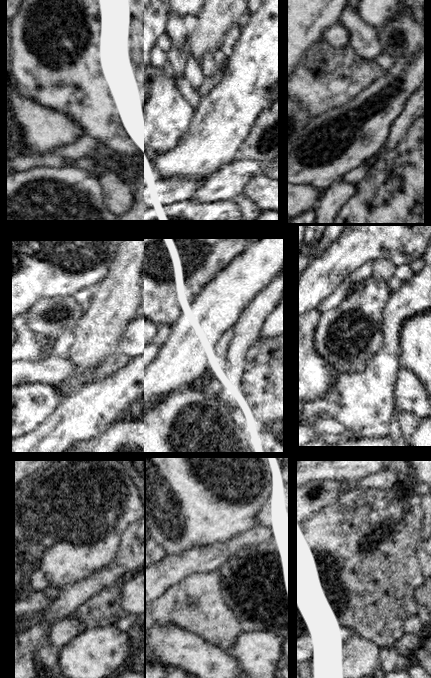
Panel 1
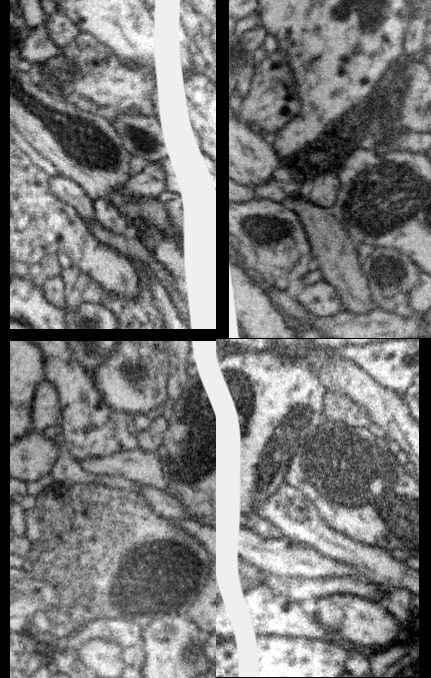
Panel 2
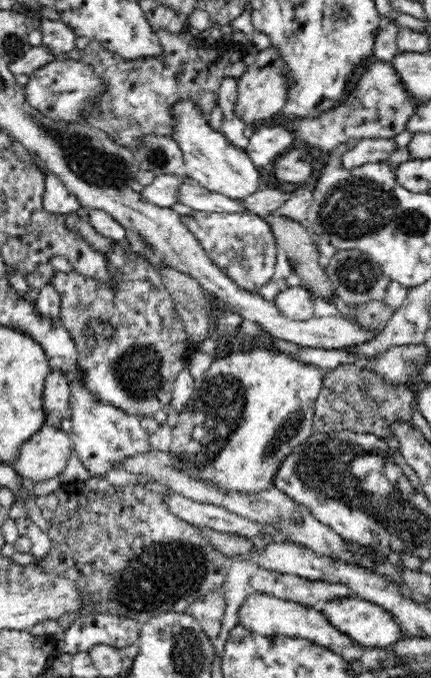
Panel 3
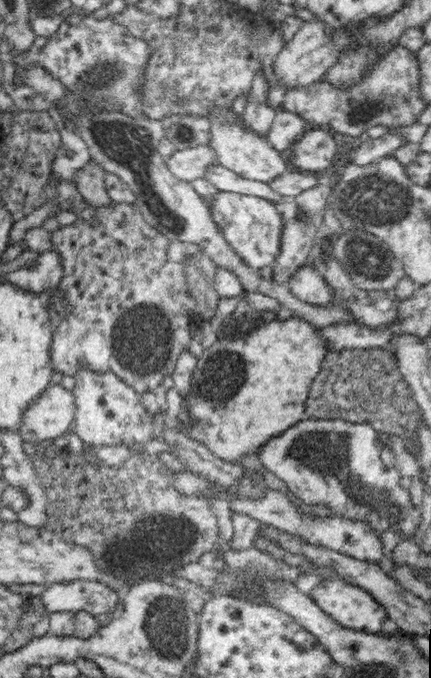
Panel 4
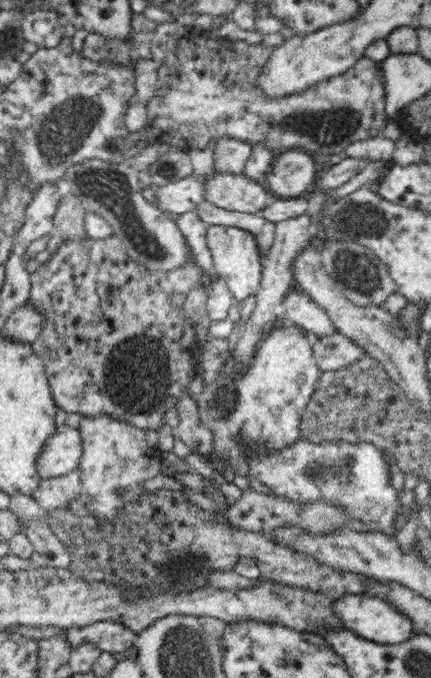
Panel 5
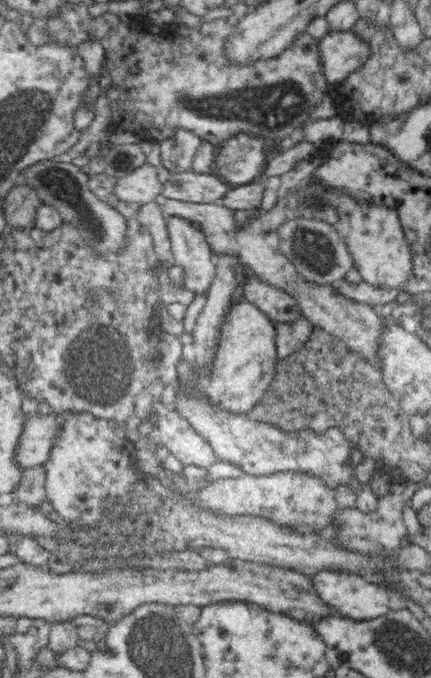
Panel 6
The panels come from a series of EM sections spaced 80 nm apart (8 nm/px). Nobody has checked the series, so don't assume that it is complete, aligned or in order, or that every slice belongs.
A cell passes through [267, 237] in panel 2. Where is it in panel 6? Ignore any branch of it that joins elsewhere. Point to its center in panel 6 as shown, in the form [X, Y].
[192, 255]

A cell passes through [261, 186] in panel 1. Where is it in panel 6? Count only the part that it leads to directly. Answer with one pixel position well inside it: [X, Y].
[143, 187]

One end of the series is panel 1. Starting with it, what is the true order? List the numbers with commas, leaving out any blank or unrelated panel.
1, 2, 3, 4, 5, 6

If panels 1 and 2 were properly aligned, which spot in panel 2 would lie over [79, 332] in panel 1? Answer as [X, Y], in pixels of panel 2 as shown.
[371, 290]

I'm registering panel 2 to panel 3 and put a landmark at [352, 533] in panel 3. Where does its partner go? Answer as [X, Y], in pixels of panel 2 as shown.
[352, 530]

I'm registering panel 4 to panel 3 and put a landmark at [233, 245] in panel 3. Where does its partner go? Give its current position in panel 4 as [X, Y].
[248, 220]

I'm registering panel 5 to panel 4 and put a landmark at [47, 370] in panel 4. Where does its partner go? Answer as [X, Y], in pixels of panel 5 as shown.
[46, 412]

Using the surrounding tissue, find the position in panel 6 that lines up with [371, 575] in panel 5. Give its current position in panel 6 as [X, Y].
[343, 552]

